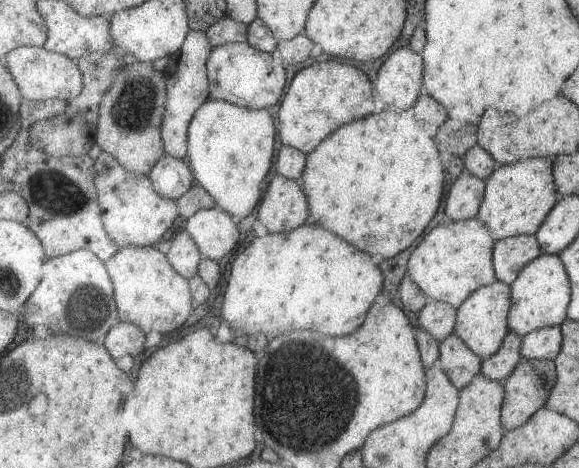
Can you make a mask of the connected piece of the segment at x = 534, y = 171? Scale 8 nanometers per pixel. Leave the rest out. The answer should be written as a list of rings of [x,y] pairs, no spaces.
[[[538,157],[501,165],[487,180],[487,190],[478,218],[490,227],[495,240],[536,235],[560,199],[555,183],[554,160]]]

